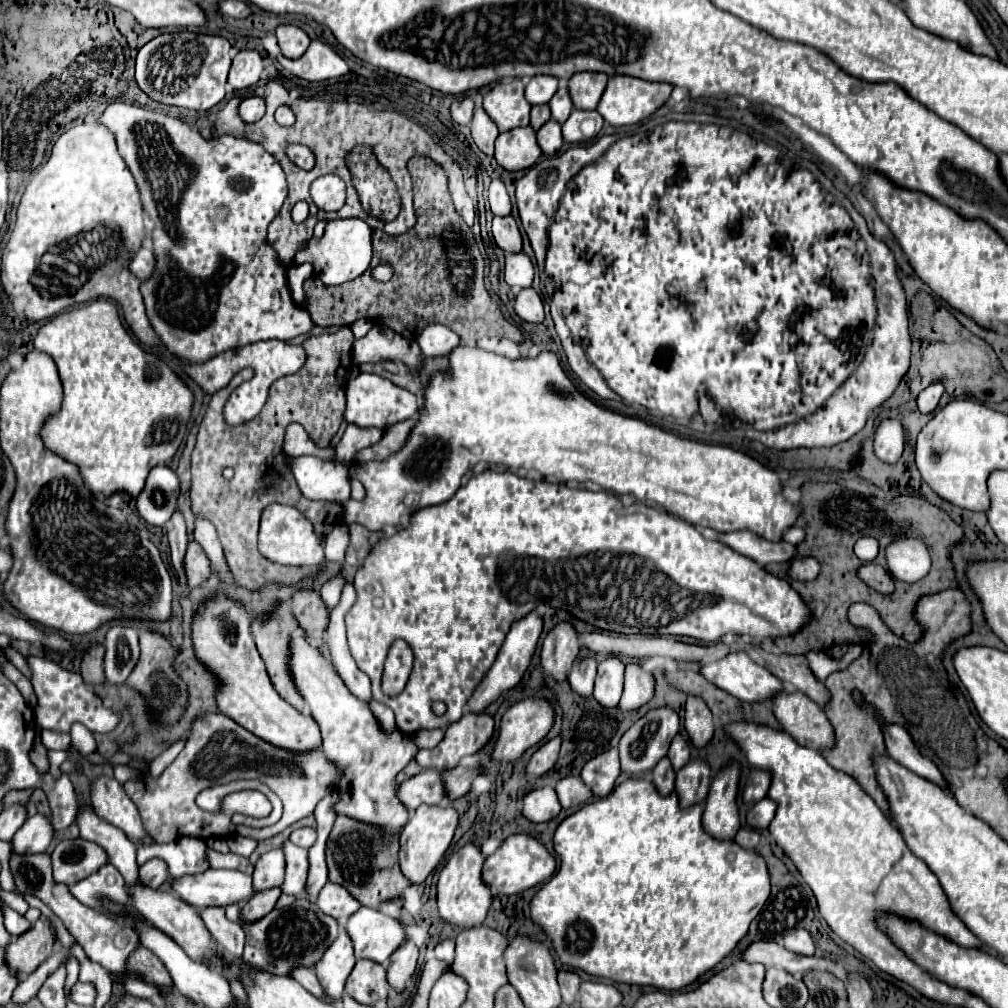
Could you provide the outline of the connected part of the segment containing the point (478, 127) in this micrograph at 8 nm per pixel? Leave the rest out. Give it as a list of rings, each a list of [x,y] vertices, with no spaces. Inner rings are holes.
[[[478,108],[478,110],[474,112],[474,118],[472,118],[470,128],[476,146],[478,146],[484,154],[492,156],[492,154],[494,154],[494,140],[498,138],[500,132],[498,132],[496,124],[488,118],[488,114],[486,114],[482,108]]]

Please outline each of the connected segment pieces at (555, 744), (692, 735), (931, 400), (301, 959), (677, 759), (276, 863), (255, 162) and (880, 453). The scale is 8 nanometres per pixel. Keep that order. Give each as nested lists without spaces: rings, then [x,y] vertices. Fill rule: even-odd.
[[[560,736],[548,740],[544,746],[540,746],[532,754],[532,758],[526,766],[526,774],[528,776],[542,776],[544,772],[548,772],[554,766],[554,762],[558,758],[558,752],[560,752]]]
[[[688,698],[686,702],[686,718],[684,728],[688,732],[690,742],[700,750],[704,748],[714,734],[714,722],[708,706],[700,698]]]
[[[934,382],[928,388],[924,388],[918,394],[918,408],[920,408],[920,412],[924,412],[924,414],[932,412],[938,406],[938,400],[940,400],[942,392],[944,392],[944,386],[940,382]]]
[[[296,898],[292,906],[274,908],[258,922],[240,922],[240,926],[246,930],[246,946],[242,954],[244,962],[282,976],[290,974],[290,970],[300,964],[314,966],[314,962],[322,958],[326,948],[338,936],[338,922],[306,898]]]
[[[680,734],[672,740],[670,750],[668,750],[668,758],[670,758],[672,766],[674,766],[674,772],[680,770],[690,760],[690,746],[688,746],[688,742]]]
[[[270,850],[262,854],[254,866],[254,890],[260,892],[264,888],[280,886],[284,882],[284,854],[282,850]]]
[[[120,102],[110,104],[98,122],[116,134],[118,152],[136,178],[144,210],[156,224],[152,240],[158,262],[152,278],[142,282],[140,292],[150,326],[170,354],[188,364],[202,364],[220,352],[244,344],[260,340],[289,341],[314,328],[310,312],[294,304],[286,270],[266,238],[270,222],[286,200],[286,178],[282,166],[264,146],[234,136],[206,140],[178,118]],[[216,202],[230,210],[222,220],[208,216]]]
[[[896,418],[882,420],[874,430],[874,452],[882,462],[898,462],[904,450],[904,428]]]

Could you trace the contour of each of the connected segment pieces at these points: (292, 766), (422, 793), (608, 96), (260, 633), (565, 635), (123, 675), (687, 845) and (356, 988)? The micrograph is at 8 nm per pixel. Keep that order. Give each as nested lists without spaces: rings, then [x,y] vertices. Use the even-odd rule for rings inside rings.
[[[206,714],[204,722],[196,722],[196,726],[192,726],[192,736],[186,742],[184,750],[178,754],[178,758],[160,774],[160,776],[152,776],[150,774],[150,760],[140,758],[140,756],[132,756],[128,766],[132,770],[138,772],[136,778],[128,780],[124,784],[126,794],[132,798],[132,802],[138,806],[140,816],[142,816],[142,826],[146,826],[146,832],[150,832],[150,836],[154,838],[154,842],[174,842],[174,838],[218,838],[218,836],[246,836],[246,838],[254,838],[254,840],[264,840],[264,838],[272,838],[278,832],[282,832],[284,828],[288,828],[290,824],[310,816],[316,808],[316,804],[332,792],[336,780],[338,780],[338,770],[326,762],[322,750],[310,750],[310,754],[290,754],[290,750],[280,750],[278,746],[270,746],[266,742],[262,742],[258,736],[250,734],[246,728],[238,726],[232,718],[224,716],[224,714]],[[232,780],[260,780],[266,786],[270,786],[270,790],[282,800],[284,804],[284,814],[280,818],[278,824],[266,826],[266,828],[248,828],[248,826],[236,826],[230,822],[230,816],[234,812],[240,814],[248,814],[248,816],[268,816],[270,814],[270,802],[260,794],[260,792],[238,792],[234,794],[234,800],[226,800],[224,802],[224,812],[220,814],[208,814],[204,810],[200,810],[196,806],[196,796],[210,786],[218,786],[218,784],[226,784]]]
[[[420,772],[404,780],[398,784],[398,798],[412,812],[422,804],[440,804],[444,800],[440,772]]]
[[[618,74],[608,80],[608,86],[606,86],[596,110],[602,114],[602,118],[610,126],[630,126],[630,124],[636,124],[636,122],[648,118],[650,114],[654,114],[670,98],[670,92],[672,92],[672,86],[666,82],[648,82],[648,80],[638,80],[634,76]]]
[[[282,604],[268,622],[256,622],[256,620],[252,622],[256,648],[266,664],[274,688],[296,710],[308,714],[306,702],[298,694],[298,688],[294,686],[294,678],[290,678],[290,670],[286,670],[286,646],[290,646],[290,634],[294,634],[294,630],[296,624],[288,604]]]
[[[562,622],[546,634],[540,650],[540,666],[550,678],[554,678],[556,682],[564,682],[578,656],[578,650],[580,642],[576,630],[568,622]]]
[[[112,626],[106,634],[104,672],[110,684],[122,684],[134,670],[140,656],[138,632],[134,628]]]
[[[628,778],[622,784],[618,784],[606,798],[582,806],[580,810],[576,810],[574,814],[560,822],[560,826],[554,832],[554,852],[560,858],[560,866],[550,876],[550,880],[542,884],[542,888],[534,894],[530,902],[530,918],[550,938],[562,966],[568,966],[572,970],[584,970],[586,974],[606,978],[618,984],[654,986],[660,990],[682,990],[696,982],[704,972],[712,970],[736,948],[736,944],[746,936],[748,926],[754,920],[756,912],[760,912],[762,904],[770,896],[770,878],[766,862],[758,854],[740,848],[736,842],[720,842],[708,836],[702,830],[702,810],[704,810],[702,806],[690,806],[682,810],[678,806],[678,796],[674,792],[664,798],[656,792],[652,782]]]
[[[358,960],[352,974],[348,976],[346,994],[368,1006],[376,1004],[378,1000],[384,1000],[388,994],[384,966],[370,960]]]

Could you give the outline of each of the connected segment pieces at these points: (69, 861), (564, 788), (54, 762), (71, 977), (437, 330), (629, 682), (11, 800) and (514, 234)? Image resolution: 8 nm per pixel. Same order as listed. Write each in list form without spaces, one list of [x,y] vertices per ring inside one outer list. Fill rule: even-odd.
[[[84,838],[62,840],[54,848],[54,880],[68,886],[98,872],[104,864],[108,864],[106,850],[102,850],[102,846],[96,842]]]
[[[566,776],[566,778],[558,780],[556,794],[558,794],[562,808],[576,808],[592,798],[590,788],[576,776]]]
[[[48,750],[47,754],[50,763],[49,772],[51,773],[52,776],[54,776],[54,778],[59,778],[60,774],[62,774],[60,766],[65,760],[67,760],[68,754],[64,750],[60,751]]]
[[[72,958],[72,962],[66,966],[66,970],[68,970],[68,978],[66,978],[66,994],[70,994],[70,988],[78,982],[78,960],[76,958]]]
[[[430,324],[420,334],[418,344],[420,344],[424,356],[436,358],[436,356],[450,356],[450,352],[454,350],[454,346],[460,344],[460,340],[450,328],[442,326],[442,324]]]
[[[628,664],[626,666],[626,680],[624,680],[624,694],[618,704],[622,712],[634,712],[644,706],[654,696],[654,678],[648,672],[642,672],[640,666]]]
[[[12,790],[12,792],[8,792],[8,794],[4,796],[3,804],[5,806],[10,806],[15,803],[26,804],[26,802],[28,802],[28,798],[30,798],[30,794],[32,794],[32,790],[24,790],[24,792]]]
[[[494,216],[492,220],[492,234],[496,244],[504,252],[520,252],[522,250],[522,238],[520,230],[512,216]]]

